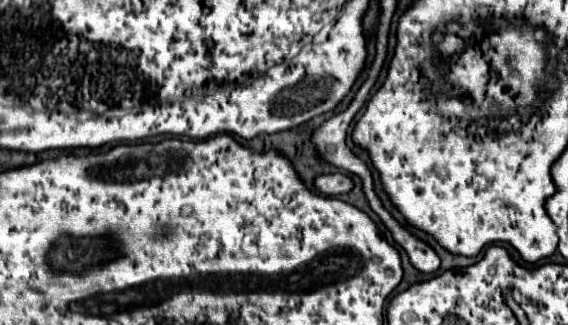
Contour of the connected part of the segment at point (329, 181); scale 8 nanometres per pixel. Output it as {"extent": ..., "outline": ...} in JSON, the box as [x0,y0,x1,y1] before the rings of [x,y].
{"extent":[315,174,353,196],"outline":[[[327,174],[327,176],[317,176],[315,178],[315,186],[329,196],[337,196],[337,194],[347,194],[353,190],[353,180],[345,174]]]}

